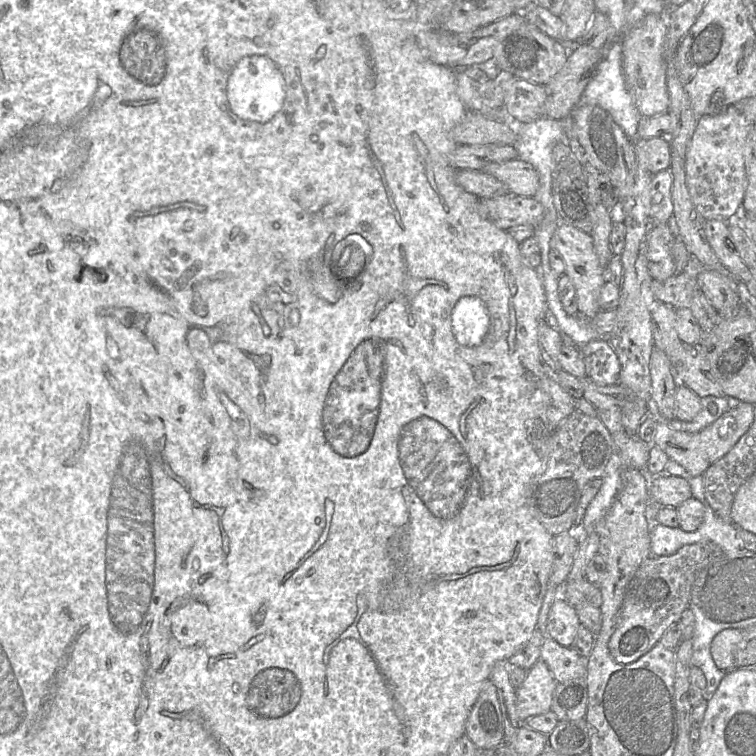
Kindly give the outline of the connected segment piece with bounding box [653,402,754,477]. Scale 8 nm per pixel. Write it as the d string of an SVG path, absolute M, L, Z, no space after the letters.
M740 402L716 421L695 433L677 431L670 428L665 422L658 421L653 436L653 444L660 447L670 460L680 464L690 475L700 476L710 465L726 455L746 433L753 422L753 409L753 404Z

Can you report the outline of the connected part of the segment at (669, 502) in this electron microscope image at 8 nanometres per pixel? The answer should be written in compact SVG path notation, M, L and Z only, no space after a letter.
M663 473L650 477L649 498L662 506L677 508L692 498L692 491L685 479Z

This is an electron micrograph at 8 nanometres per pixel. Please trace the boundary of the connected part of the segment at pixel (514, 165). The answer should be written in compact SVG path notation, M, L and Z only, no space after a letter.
M520 159L492 162L482 170L507 185L511 194L534 197L539 188L539 175L534 167Z

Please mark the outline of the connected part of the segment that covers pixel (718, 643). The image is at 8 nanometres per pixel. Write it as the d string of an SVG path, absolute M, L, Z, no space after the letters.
M728 628L720 631L712 640L710 651L718 669L723 672L736 669L736 653L743 639L743 630Z

